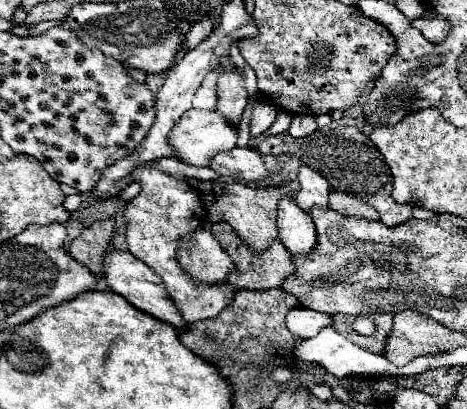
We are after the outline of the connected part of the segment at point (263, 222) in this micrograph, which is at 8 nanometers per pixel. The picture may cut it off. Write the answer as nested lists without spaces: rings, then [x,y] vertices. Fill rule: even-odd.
[[[284,181],[278,187],[248,187],[242,183],[216,183],[214,185],[214,195],[216,203],[210,209],[208,219],[214,223],[218,219],[228,221],[238,237],[254,251],[264,251],[278,235],[276,235],[276,209],[280,195],[294,195],[298,191],[296,181]]]

